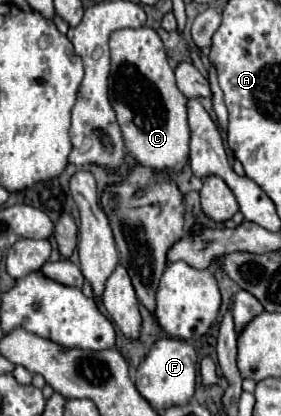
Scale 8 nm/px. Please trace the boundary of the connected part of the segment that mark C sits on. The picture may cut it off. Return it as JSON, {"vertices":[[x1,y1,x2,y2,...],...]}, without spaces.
{"vertices":[[151,27,119,29,119,31,111,33,109,47,111,47,109,101,117,113,117,121,121,125,125,147,129,151,129,155,139,165,153,169,157,173,167,171,167,169,175,169,175,173,181,173,181,169,189,163,191,131,189,131,189,123,187,123,187,97,175,87,173,69,167,63,167,55,165,55,159,35]]}

